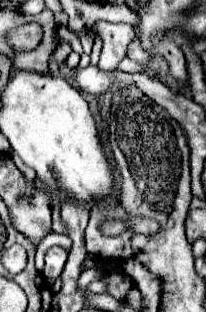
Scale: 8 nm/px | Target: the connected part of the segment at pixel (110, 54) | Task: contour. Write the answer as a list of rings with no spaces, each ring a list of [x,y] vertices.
[[[97,22],[95,30],[103,38],[103,52],[101,52],[99,68],[101,70],[115,70],[117,64],[125,58],[129,42],[135,38],[135,28],[131,24]]]

